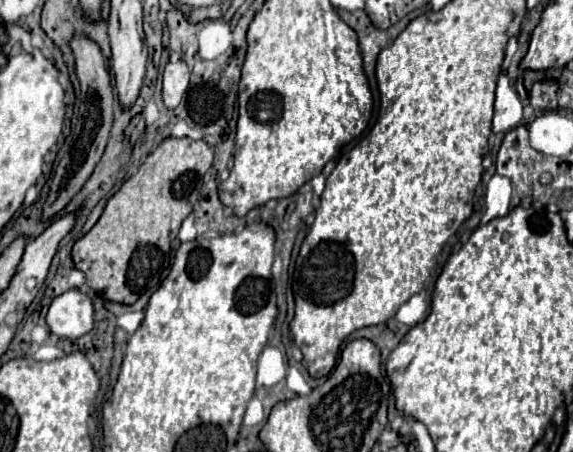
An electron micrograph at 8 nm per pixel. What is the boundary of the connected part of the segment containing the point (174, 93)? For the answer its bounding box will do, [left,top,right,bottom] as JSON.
[163,61,189,109]

